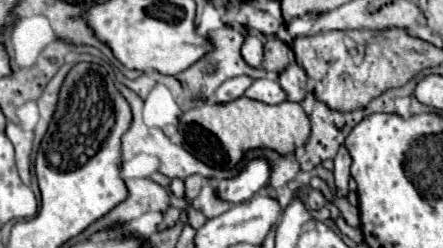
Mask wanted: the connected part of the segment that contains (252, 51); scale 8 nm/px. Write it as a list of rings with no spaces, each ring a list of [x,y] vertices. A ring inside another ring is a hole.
[[[248,32],[242,44],[242,56],[250,66],[260,66],[262,64],[262,40],[258,34]]]

